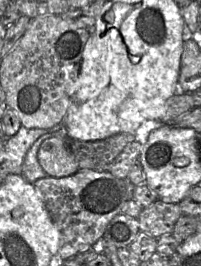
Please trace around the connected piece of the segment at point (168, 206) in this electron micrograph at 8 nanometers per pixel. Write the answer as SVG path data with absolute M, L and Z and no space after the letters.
M158 199L143 208L137 220L141 232L158 238L163 234L171 233L181 215L182 212L178 204L166 203Z

